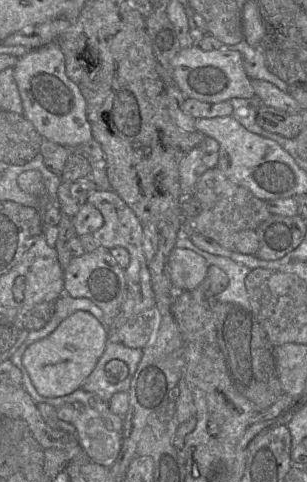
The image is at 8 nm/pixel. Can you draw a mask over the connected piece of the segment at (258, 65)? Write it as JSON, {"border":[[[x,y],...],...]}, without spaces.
{"border":[[[246,38],[236,45],[225,45],[225,50],[238,51],[242,54],[244,69],[250,80],[259,79],[267,81],[280,90],[289,93],[289,85],[268,70],[263,52],[251,46]]]}

